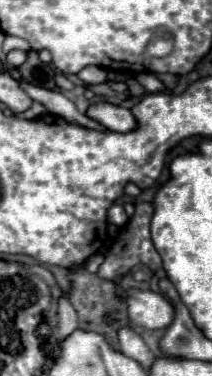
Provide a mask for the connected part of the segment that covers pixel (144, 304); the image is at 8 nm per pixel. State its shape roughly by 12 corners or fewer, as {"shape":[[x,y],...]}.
{"shape":[[127,289],[129,319],[163,329],[173,307],[161,293]]}

